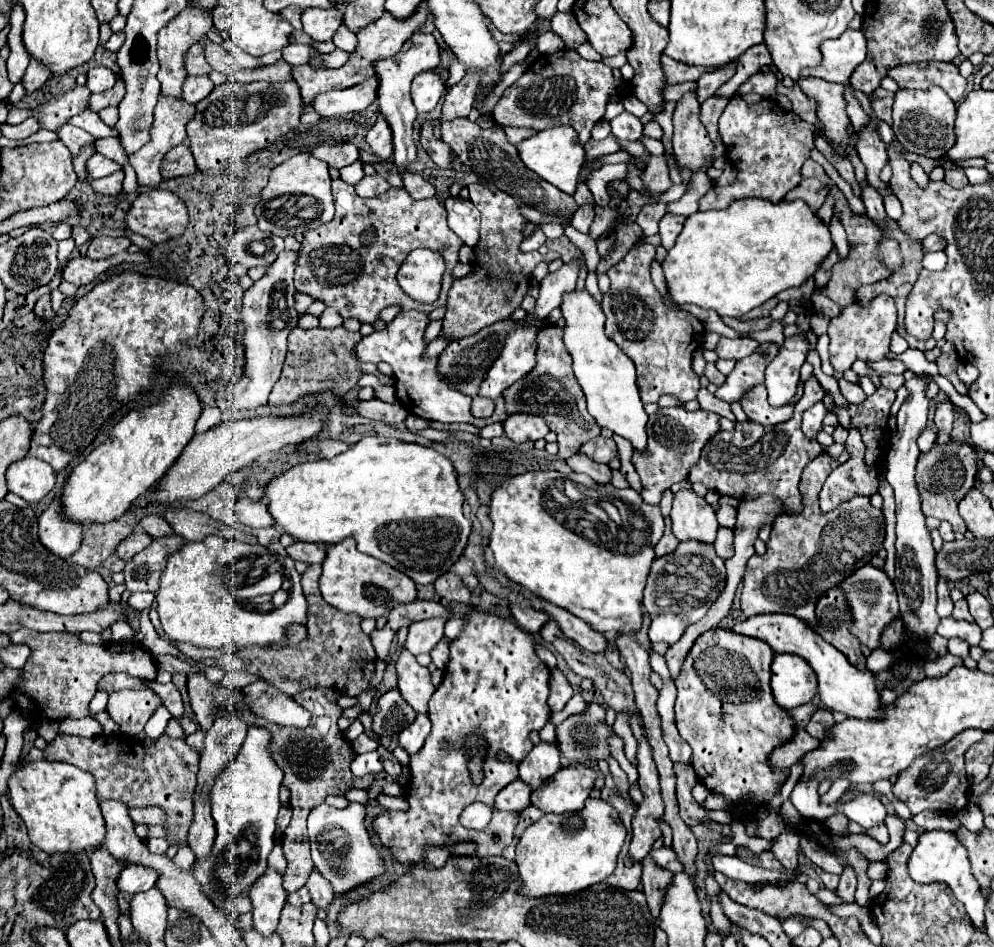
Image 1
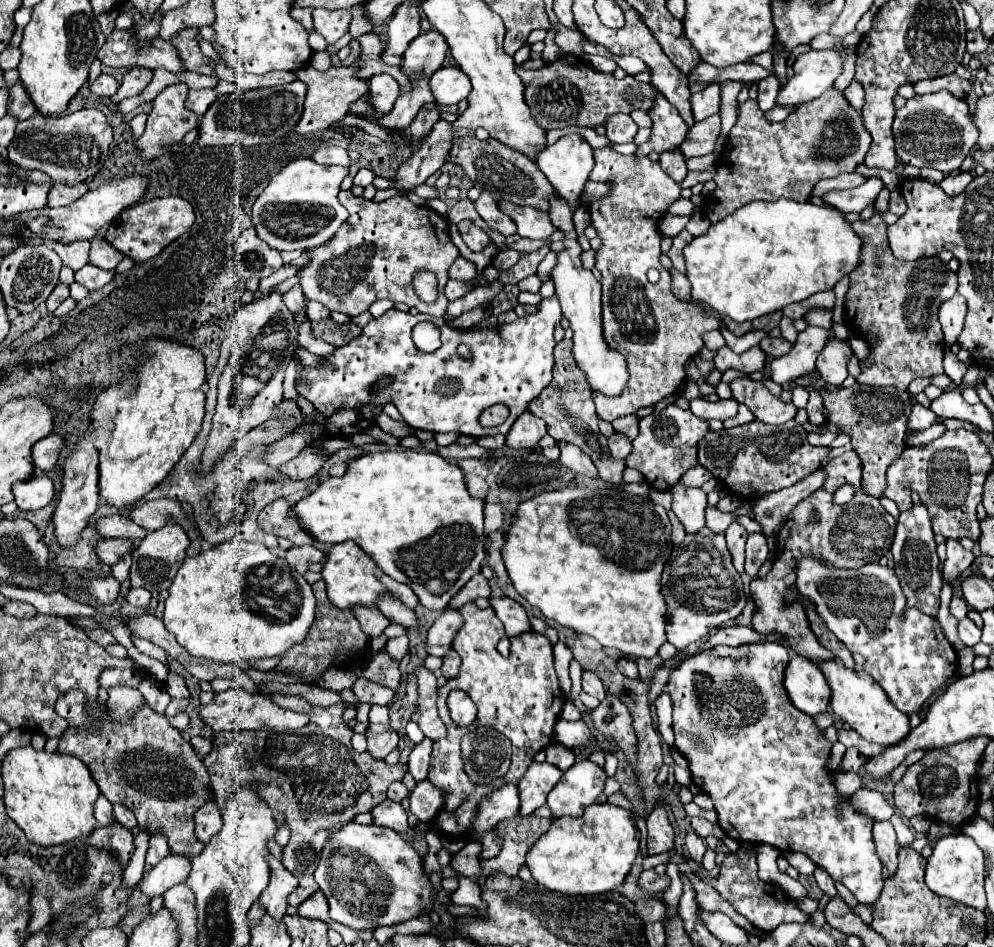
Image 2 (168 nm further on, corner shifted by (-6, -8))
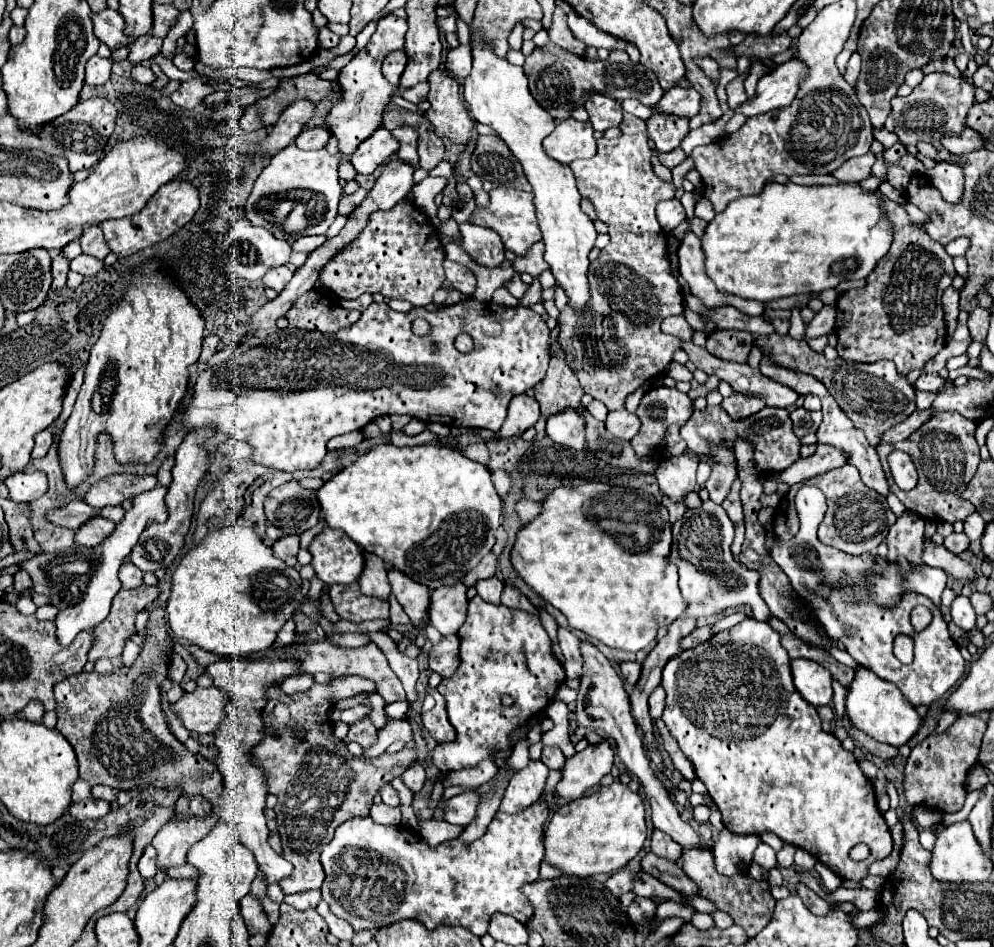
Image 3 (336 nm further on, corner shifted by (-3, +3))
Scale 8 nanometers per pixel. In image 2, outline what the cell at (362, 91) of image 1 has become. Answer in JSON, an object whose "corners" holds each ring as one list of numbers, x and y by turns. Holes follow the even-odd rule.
{"corners":[[388,74,372,76,368,92,370,92,370,98,366,100,368,106,374,112,380,112,380,114,386,114,388,110,392,110,394,100,400,96,398,82,392,76,388,76]]}

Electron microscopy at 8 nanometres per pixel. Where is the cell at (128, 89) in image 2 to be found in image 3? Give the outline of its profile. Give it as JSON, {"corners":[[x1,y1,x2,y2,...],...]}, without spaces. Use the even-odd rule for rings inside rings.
{"corners":[[143,35,143,37,135,39,135,43,131,45,129,63,131,65,143,63,143,61,155,57,157,53,161,53,161,39,155,37,155,35]]}

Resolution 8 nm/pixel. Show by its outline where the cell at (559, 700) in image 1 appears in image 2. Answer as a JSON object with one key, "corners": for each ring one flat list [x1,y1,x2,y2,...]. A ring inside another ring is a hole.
{"corners":[[558,718,554,728,554,740,570,748,580,748,596,742,596,736,586,722,568,722,564,718]]}

